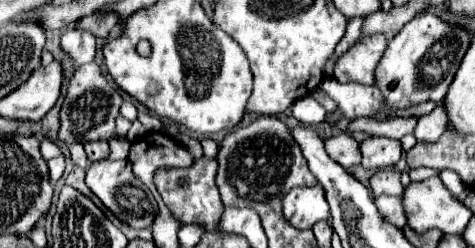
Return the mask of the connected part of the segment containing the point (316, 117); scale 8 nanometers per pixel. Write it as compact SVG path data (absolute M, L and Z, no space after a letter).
M304 96L292 104L292 116L306 126L316 126L324 122L326 112L324 108L320 108L320 104L312 96Z

